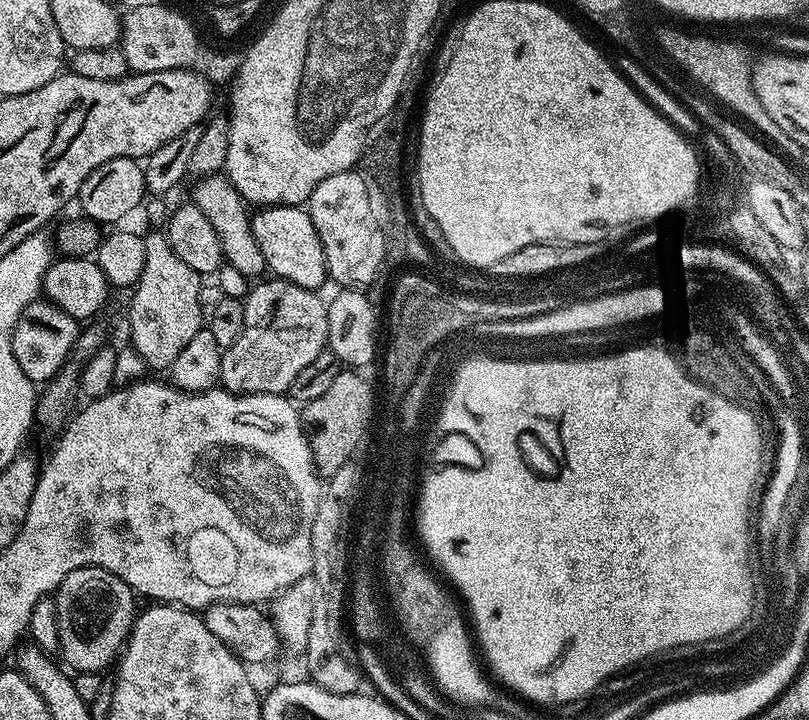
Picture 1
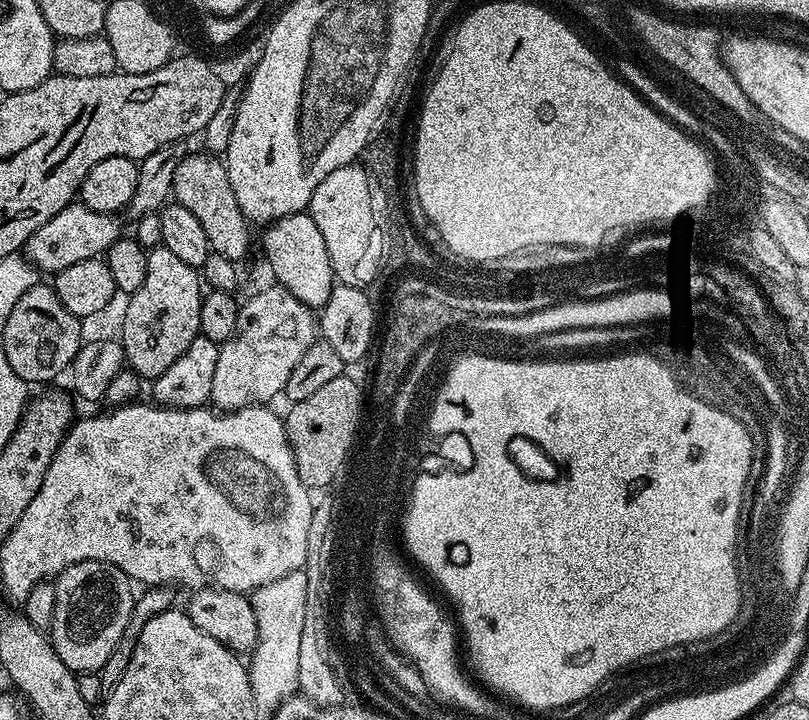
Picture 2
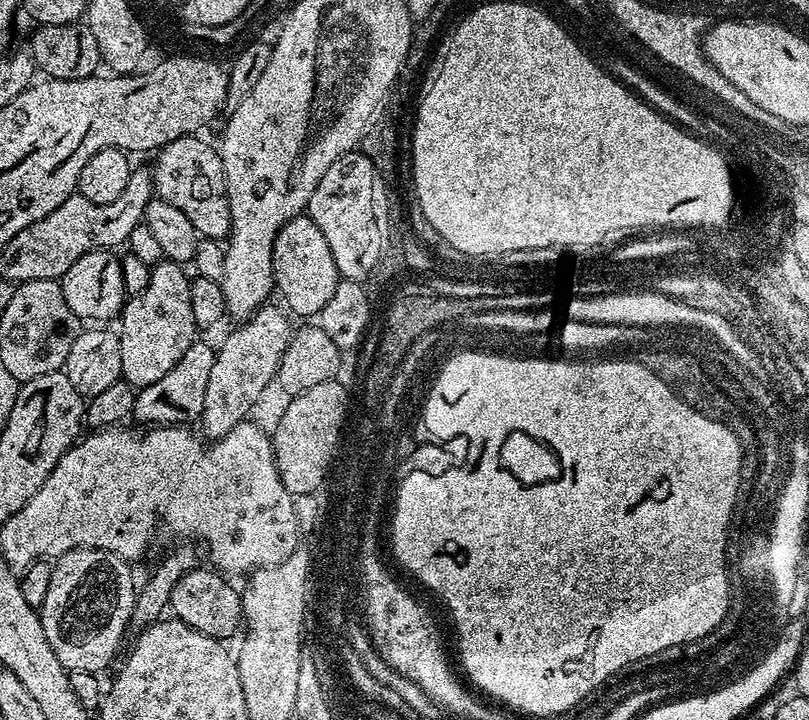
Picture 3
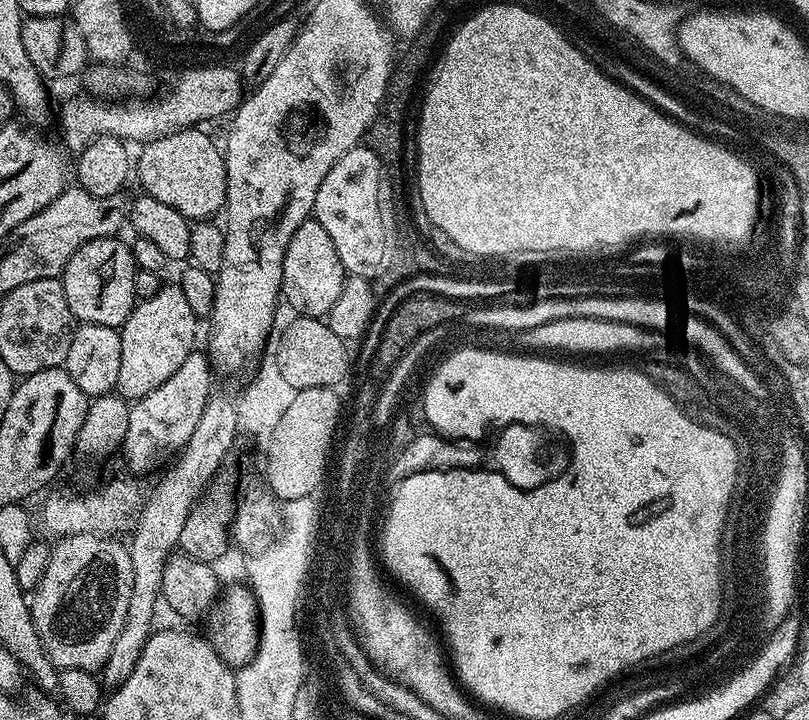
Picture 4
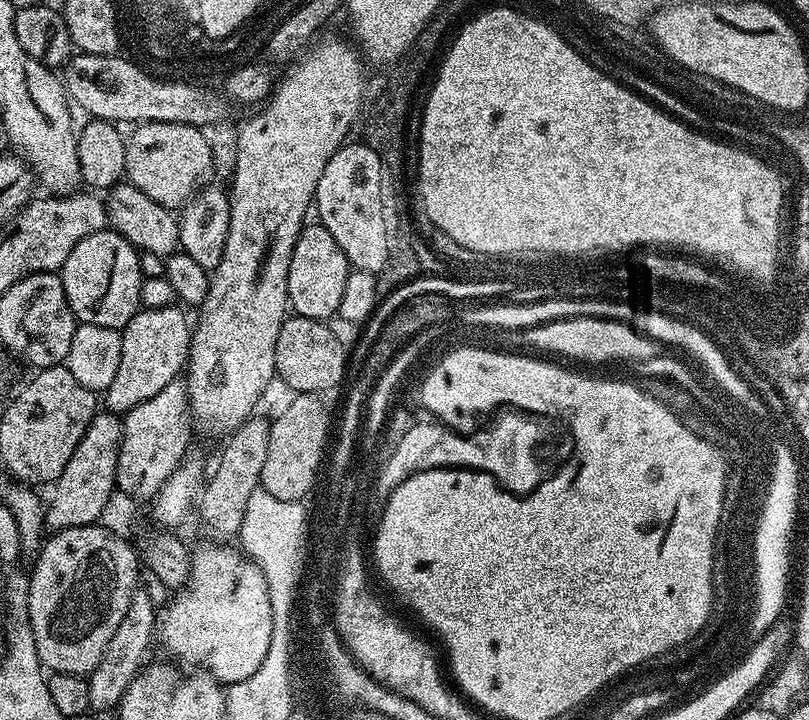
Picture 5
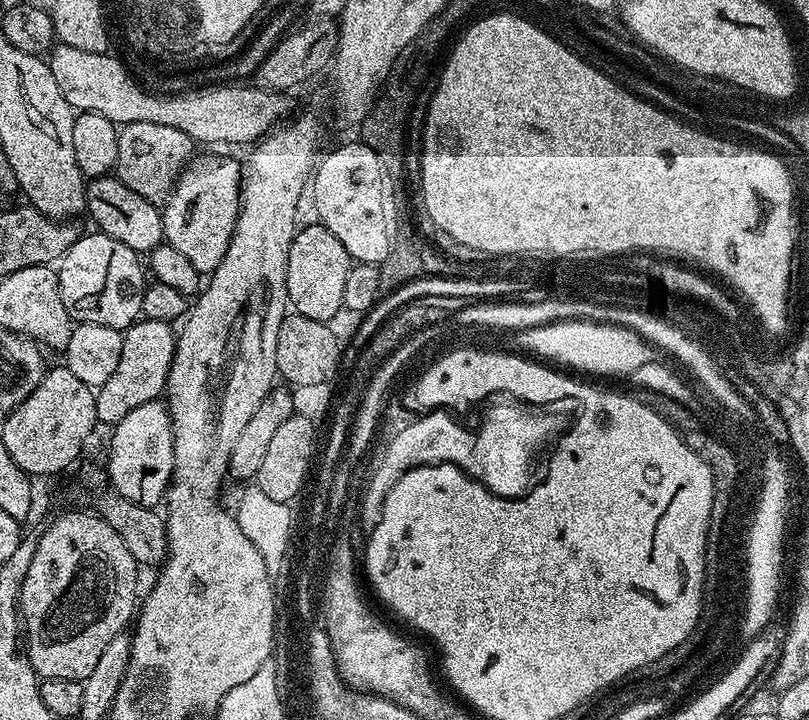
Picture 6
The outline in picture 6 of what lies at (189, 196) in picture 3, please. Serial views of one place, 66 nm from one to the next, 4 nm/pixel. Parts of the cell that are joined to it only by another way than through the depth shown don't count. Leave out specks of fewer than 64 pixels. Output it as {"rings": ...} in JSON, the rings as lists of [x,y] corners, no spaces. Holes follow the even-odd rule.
{"rings":[[[130,122],[123,125],[118,131],[118,162],[114,169],[117,180],[121,180],[134,194],[142,194],[151,204],[160,206],[167,201],[172,193],[172,187],[176,185],[176,179],[184,171],[189,160],[193,159],[194,142],[182,130],[174,130],[174,126],[158,126],[154,122]]]}

